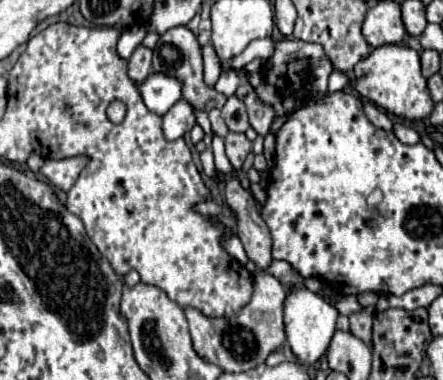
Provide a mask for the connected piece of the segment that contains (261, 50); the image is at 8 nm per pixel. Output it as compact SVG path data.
M266 37L266 39L256 39L252 41L238 57L234 57L232 61L224 61L224 67L228 69L238 69L238 67L244 67L248 65L252 59L260 57L262 61L266 61L274 51L274 45L272 45L272 37Z

